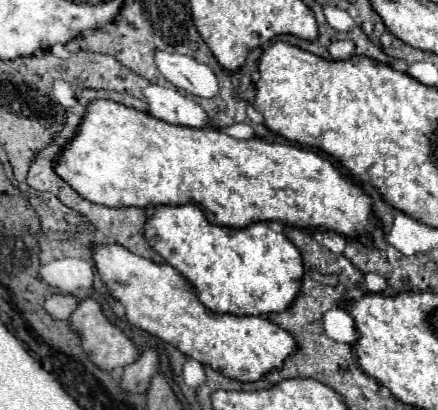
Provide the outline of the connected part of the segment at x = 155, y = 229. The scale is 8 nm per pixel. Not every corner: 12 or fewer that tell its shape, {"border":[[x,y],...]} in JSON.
{"border":[[158,206],[148,244],[222,314],[286,310],[298,248],[266,222]]}

